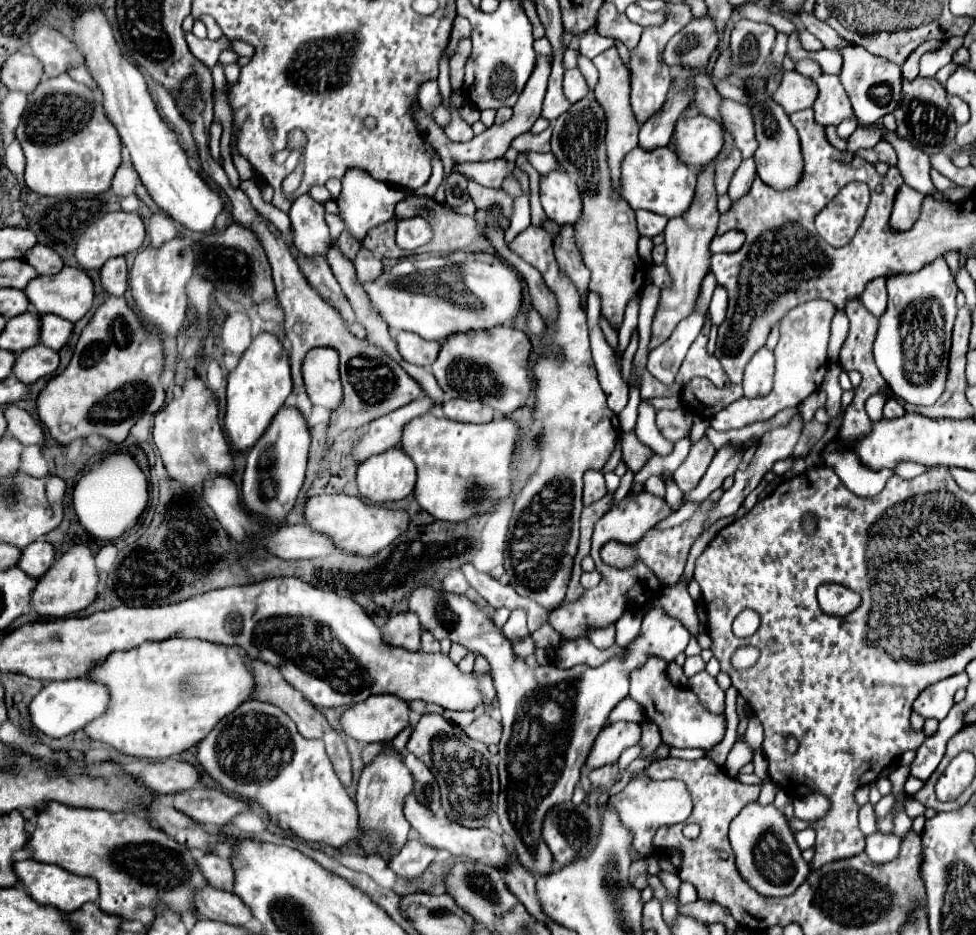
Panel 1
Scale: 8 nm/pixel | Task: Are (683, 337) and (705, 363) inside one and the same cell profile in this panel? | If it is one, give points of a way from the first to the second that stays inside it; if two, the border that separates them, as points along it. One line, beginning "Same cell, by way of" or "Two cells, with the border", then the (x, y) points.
Two cells, with the border (674, 385), (675, 377), (691, 345), (699, 336), (705, 322), (706, 312), (708, 312)

